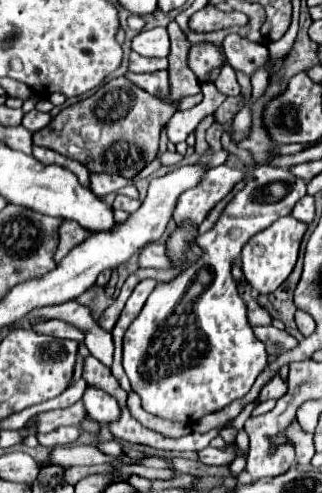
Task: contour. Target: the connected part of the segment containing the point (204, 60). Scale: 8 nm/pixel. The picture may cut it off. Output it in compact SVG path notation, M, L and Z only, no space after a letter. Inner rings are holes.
M201 42L191 48L189 64L191 64L191 70L199 76L201 84L207 84L209 72L215 68L221 68L225 64L225 56L221 54L219 46L215 46L211 42Z

